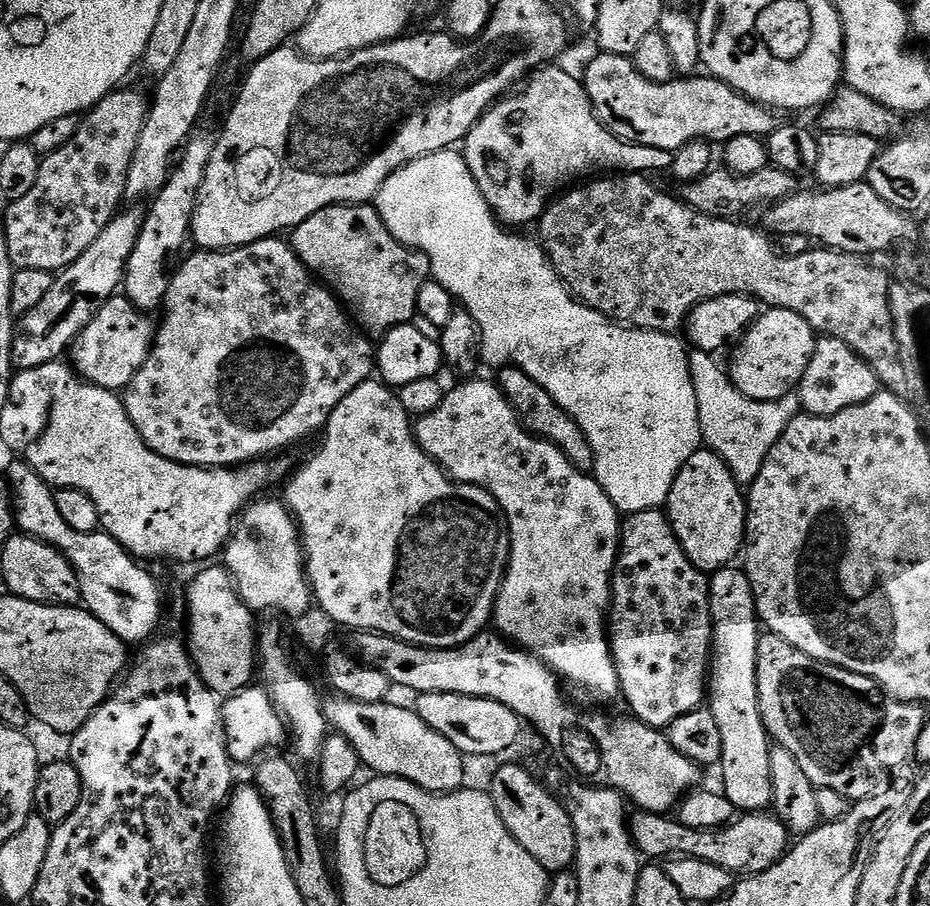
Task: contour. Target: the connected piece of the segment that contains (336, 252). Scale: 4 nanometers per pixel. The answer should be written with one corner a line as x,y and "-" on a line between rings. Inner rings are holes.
371,203
335,204
326,210
318,210
318,214
310,214
306,222
291,229
290,243
298,259
339,297
353,321
365,333
380,338
389,329
397,328
399,324
413,323
417,319
418,290
422,290
431,277
432,264
424,252
417,252
415,248
407,248
398,242

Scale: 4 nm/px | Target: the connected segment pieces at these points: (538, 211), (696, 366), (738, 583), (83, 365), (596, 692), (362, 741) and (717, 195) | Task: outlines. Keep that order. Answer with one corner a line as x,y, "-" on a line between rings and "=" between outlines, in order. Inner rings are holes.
545,66
533,72
527,83
523,85
523,88
525,87
524,92
517,91
515,94
508,94
497,100
496,103
493,104
487,112
485,112
483,118
480,119
480,121
478,121
473,128
471,128
471,130
468,132
468,135
465,136
462,141
462,155
464,161
468,163
470,174
478,186
478,190
484,196
484,201
488,203
488,207
491,208
492,215
496,217
497,221
499,221
501,225
507,226
512,230
520,230
520,227
522,227
523,224
535,225
537,221
539,221
539,218
544,212
545,208
548,207
550,201
557,195
557,193
559,193
561,190
567,189
569,186
575,185
577,182
583,181
585,178
592,178
597,174
653,174
652,172
667,173
672,166
673,153
667,152
666,150
658,150
654,146
630,144
626,140
618,139
615,134
597,118
596,112
592,108
590,98
586,94
584,87
582,87
581,81
577,79
577,77
575,80
575,78
572,77
566,69
556,67
560,66
=
693,351
688,357
692,381
696,384
696,397
700,410
700,435
703,443
711,451
719,454
728,463
728,469
736,475
736,480
742,486
751,486
758,478
770,450
782,438
786,426
795,416
801,415
799,395
783,396
780,400
751,400
737,390
732,383
732,377
727,371
724,372
716,365
717,357
711,352
=
729,566
711,573
710,587
714,625
710,661
710,711
722,734
722,791
741,813
756,814
767,809
772,802
770,737
760,713
756,677
762,624
756,615
754,590
743,567
=
114,294
80,332
70,352
73,367
81,379
108,391
121,391
133,380
148,357
155,343
155,325
139,308
129,302
127,296
=
472,378
461,388
456,388
447,393
438,410
419,417
415,421
414,431
416,440
419,441
423,450
432,460
435,460
452,479
460,484
473,484
482,490
486,490
502,506
504,516
508,520
508,529
512,535
512,554
508,559
508,570
504,575
503,586
500,595
496,598
496,611
494,613
494,628
499,635
507,638
513,645
519,646
526,652
531,652
540,661
551,668
561,681
577,684
585,688
592,696
601,696
604,700
617,699
620,696
620,679
614,666
612,657
612,645
610,643
610,605
612,602
612,573
616,571
616,562
620,555
620,538
622,535
622,516
616,511
614,502
604,493
604,488
597,482
595,475
579,472
572,459
549,440
542,440
539,436
528,431
524,427
519,413
504,396
499,383
481,378
=
333,695
331,699
323,701
324,716
329,725
339,735
346,737
350,746
354,746
354,750
358,750
360,763
367,771
368,768
372,771
369,773
376,776
397,776
403,780
409,780
412,784
417,784
422,790
437,794
459,792
461,788
465,787
465,757
454,746
454,742
450,742
450,738
446,738
442,734
438,734
438,730
426,726
426,722
422,722
420,715
411,707
399,708
398,705
392,704
393,702
383,704
354,702
346,699
345,696
337,695
=
769,166
749,176
741,176
727,170
721,170
721,172
713,170
702,178
687,181
683,188
682,199
694,210
704,212
707,216
736,218
739,217
739,212
748,212
759,204
771,206
777,204
779,200
794,195
798,191
798,180
786,170

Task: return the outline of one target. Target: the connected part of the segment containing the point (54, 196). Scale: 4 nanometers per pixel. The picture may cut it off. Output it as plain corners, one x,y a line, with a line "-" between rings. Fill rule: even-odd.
121,86
102,97
96,105
88,109
80,120
78,130
62,150
43,157
38,170
38,183
26,198
18,198
7,205
2,226
6,230
6,246
10,250
10,262
13,269
46,270
59,274
68,268
110,226
110,222
121,211
126,197
126,178
130,174
130,162
134,162
134,150
138,150
138,138
146,126
150,96
136,88

